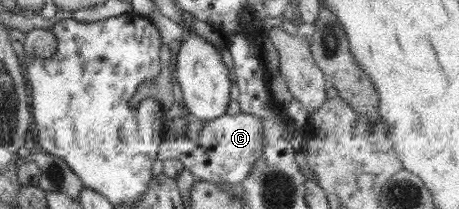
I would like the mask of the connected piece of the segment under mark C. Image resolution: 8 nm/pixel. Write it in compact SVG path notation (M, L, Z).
M240 113L202 122L203 128L195 141L188 138L169 139L161 147L158 159L178 159L199 181L210 181L227 188L245 181L252 173L256 161L264 155L264 123L261 118Z

